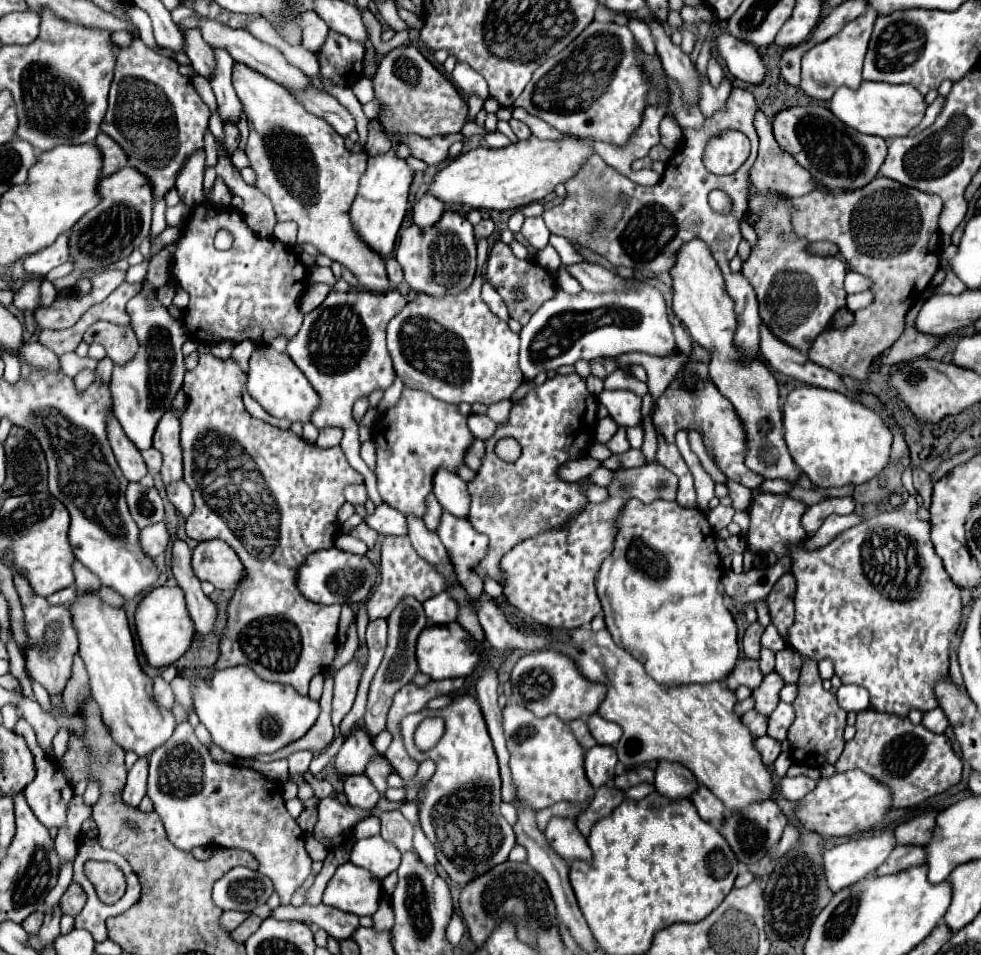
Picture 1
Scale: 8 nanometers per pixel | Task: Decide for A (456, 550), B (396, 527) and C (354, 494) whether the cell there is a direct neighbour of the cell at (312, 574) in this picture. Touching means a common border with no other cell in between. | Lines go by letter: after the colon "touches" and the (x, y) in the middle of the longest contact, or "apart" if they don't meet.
A: apart
B: apart
C: apart

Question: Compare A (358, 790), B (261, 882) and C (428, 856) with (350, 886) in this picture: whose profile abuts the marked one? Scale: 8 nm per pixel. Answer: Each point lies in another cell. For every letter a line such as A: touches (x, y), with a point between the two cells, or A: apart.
A: apart
B: apart
C: apart

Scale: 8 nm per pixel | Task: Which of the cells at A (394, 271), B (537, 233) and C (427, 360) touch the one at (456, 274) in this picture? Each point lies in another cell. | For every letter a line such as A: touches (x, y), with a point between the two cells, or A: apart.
A: touches (400, 267)
B: apart
C: touches (463, 289)

